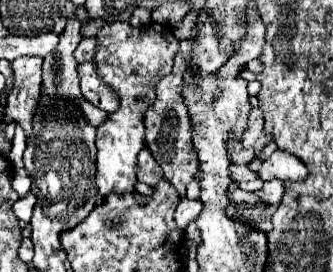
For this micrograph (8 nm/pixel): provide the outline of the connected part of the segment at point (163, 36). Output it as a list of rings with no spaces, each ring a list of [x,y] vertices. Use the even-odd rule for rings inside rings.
[[[113,22],[103,26],[97,32],[97,52],[93,62],[97,66],[99,78],[111,86],[119,96],[119,108],[107,114],[105,122],[97,126],[97,188],[101,196],[111,192],[135,192],[135,170],[137,170],[137,154],[145,146],[145,128],[143,128],[143,114],[153,102],[153,86],[157,78],[171,73],[173,56],[179,48],[179,42],[173,38],[171,30],[163,24],[147,24],[133,28],[127,22]]]

